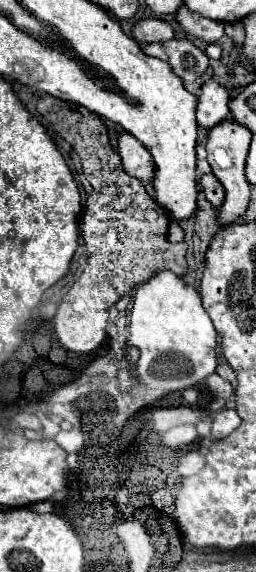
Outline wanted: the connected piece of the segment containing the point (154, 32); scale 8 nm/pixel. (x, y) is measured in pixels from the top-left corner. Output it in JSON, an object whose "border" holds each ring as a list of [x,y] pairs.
{"border":[[[145,18],[145,20],[141,20],[141,22],[135,24],[133,36],[135,36],[137,42],[149,44],[149,42],[173,40],[173,38],[175,38],[175,32],[173,32],[171,24],[167,24],[165,20],[159,20],[159,18]]]}

